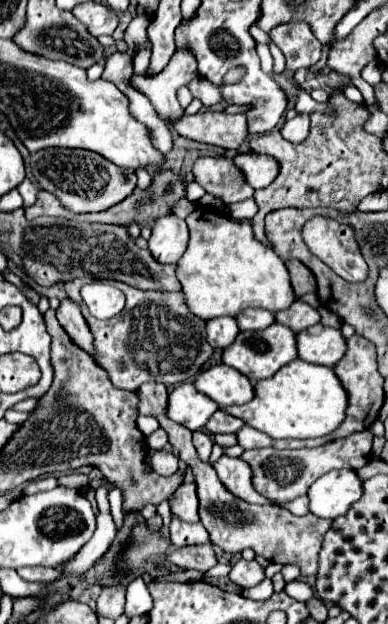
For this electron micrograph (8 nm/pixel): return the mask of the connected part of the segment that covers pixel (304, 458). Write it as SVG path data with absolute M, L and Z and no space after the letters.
M359 431L355 435L349 435L345 439L337 439L331 443L325 443L321 447L313 449L297 449L297 451L279 451L275 447L267 449L253 449L245 451L241 459L245 459L253 469L253 487L261 495L273 499L273 501L291 501L299 495L305 495L307 489L315 479L319 479L323 473L329 473L331 469L359 469L367 463L371 453L371 431Z

